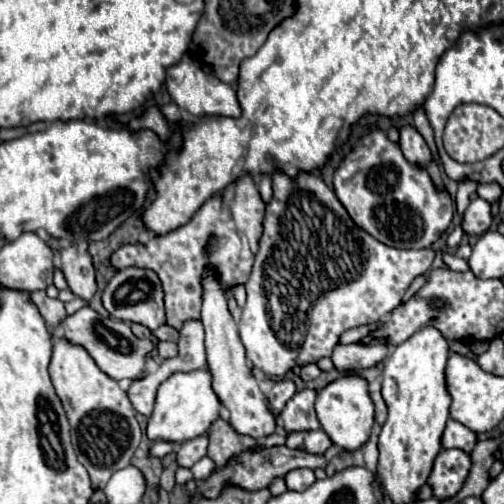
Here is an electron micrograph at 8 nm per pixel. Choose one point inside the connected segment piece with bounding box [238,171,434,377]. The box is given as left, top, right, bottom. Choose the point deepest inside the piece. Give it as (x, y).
(316, 274)

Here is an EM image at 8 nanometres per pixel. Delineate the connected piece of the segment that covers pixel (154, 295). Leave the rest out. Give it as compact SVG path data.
M126 267L118 271L106 285L102 293L102 303L106 311L122 321L130 323L142 323L150 331L158 329L166 323L166 311L164 311L164 293L162 283L158 281L158 275L152 269L138 269L138 267Z

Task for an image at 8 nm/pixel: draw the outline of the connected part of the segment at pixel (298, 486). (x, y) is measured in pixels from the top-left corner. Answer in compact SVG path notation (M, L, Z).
M292 469L286 475L286 485L292 491L304 491L306 487L310 487L316 481L314 471L312 469Z

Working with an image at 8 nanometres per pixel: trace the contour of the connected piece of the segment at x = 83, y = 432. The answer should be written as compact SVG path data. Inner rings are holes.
M66 337L54 341L48 371L72 427L72 447L76 451L76 457L86 467L92 487L104 489L112 473L124 469L130 463L140 443L140 425L136 421L136 411L126 391L122 391L114 379L98 369L82 345L70 343Z

